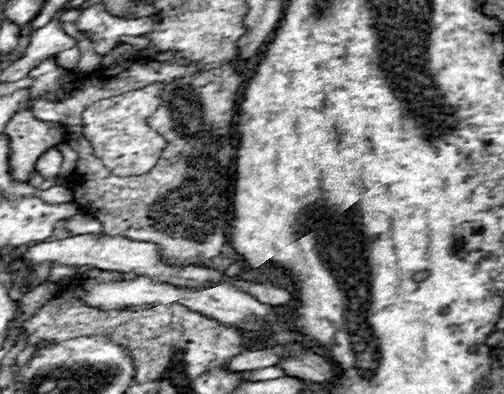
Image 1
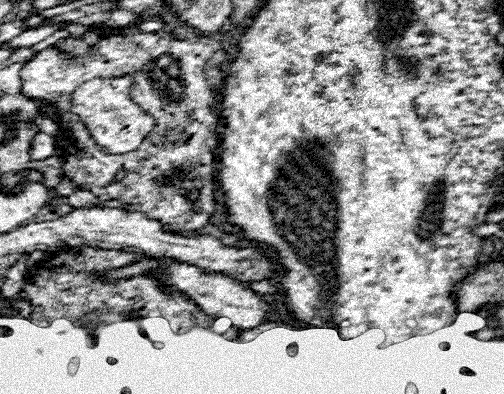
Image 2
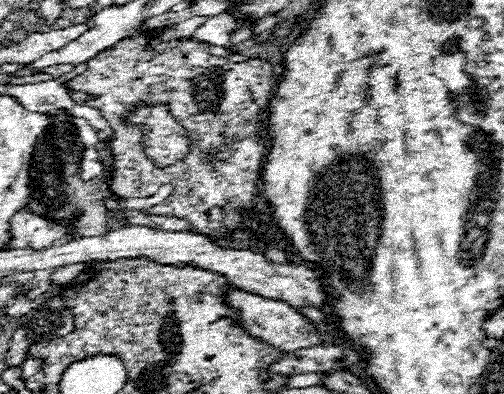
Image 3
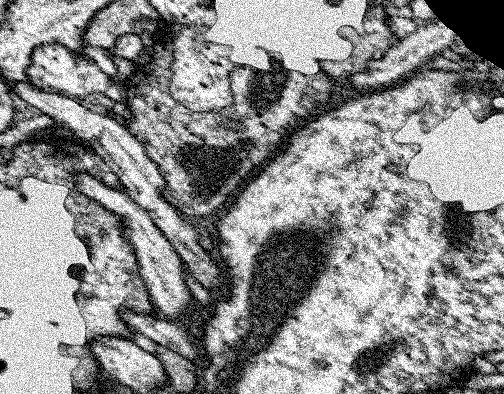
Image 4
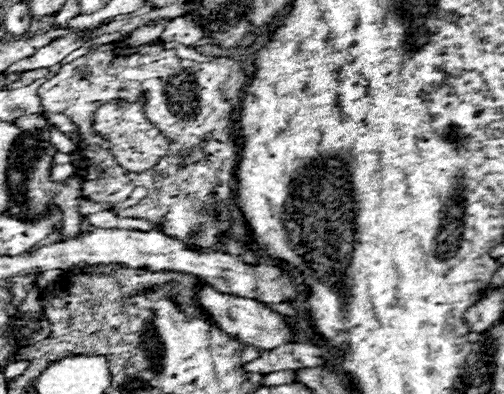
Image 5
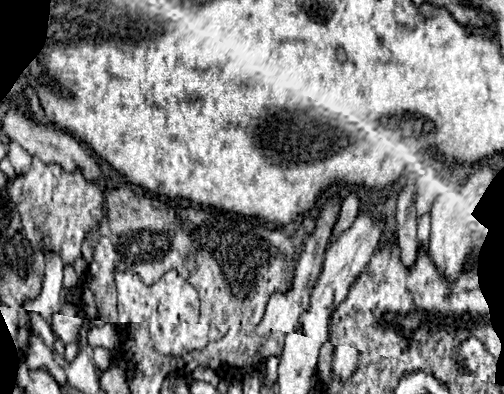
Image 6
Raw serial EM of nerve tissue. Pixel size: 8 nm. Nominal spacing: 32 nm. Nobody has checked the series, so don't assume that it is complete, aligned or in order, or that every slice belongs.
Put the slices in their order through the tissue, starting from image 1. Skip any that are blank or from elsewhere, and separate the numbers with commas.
1, 6, 4, 2, 5, 3

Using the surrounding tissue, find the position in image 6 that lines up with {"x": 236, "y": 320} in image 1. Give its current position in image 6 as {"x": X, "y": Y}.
{"x": 364, "y": 254}

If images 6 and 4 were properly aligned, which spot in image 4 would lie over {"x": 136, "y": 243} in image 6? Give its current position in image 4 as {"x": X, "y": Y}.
{"x": 273, "y": 85}

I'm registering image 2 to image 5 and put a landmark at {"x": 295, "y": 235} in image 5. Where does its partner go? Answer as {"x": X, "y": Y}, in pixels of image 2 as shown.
{"x": 277, "y": 215}

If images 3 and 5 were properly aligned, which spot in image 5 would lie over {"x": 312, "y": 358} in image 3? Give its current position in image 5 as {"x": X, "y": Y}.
{"x": 291, "y": 356}

